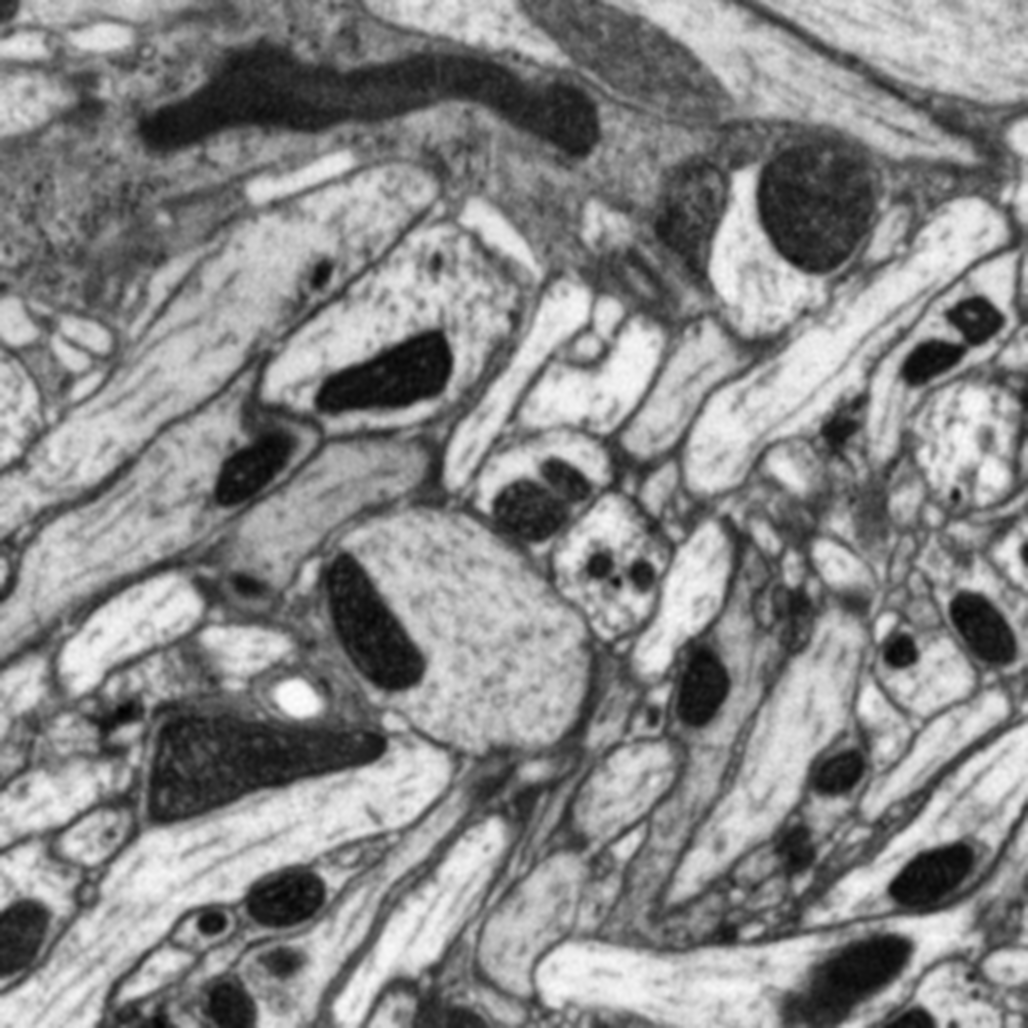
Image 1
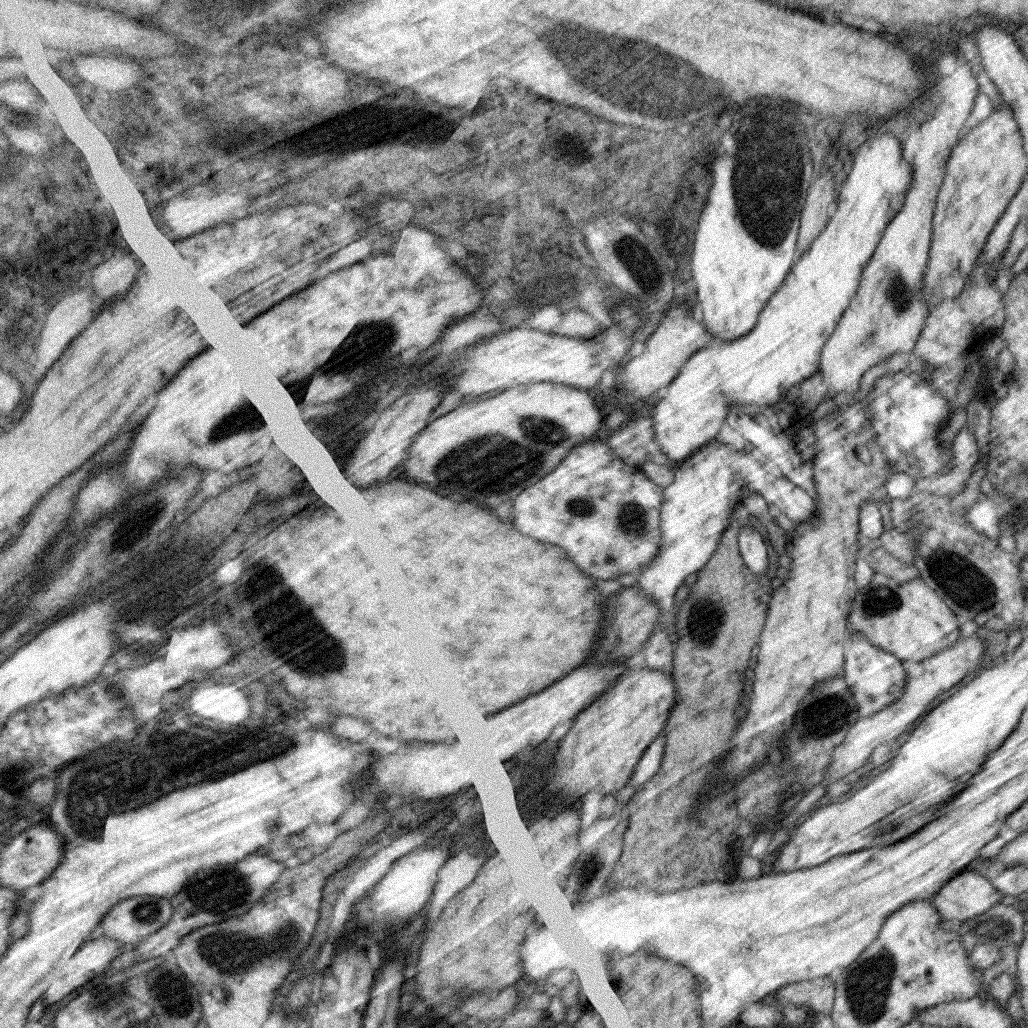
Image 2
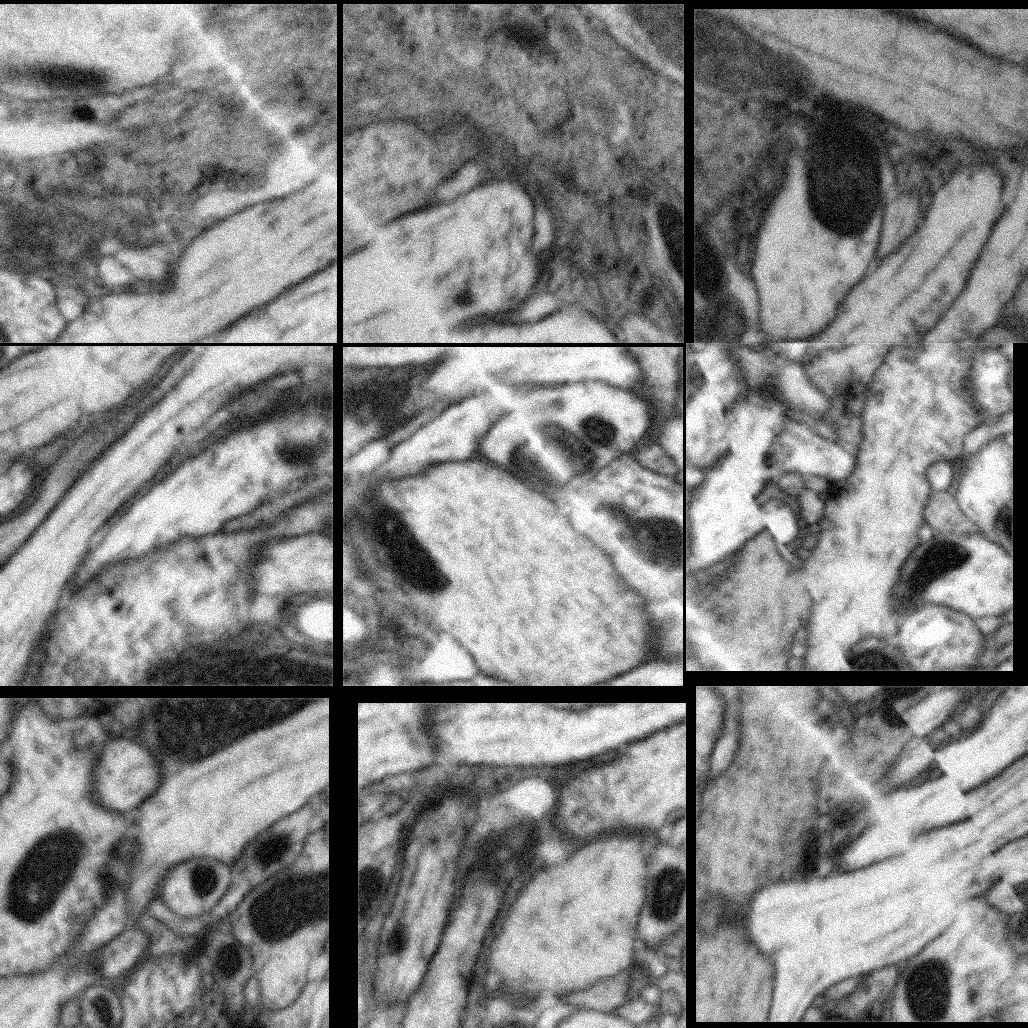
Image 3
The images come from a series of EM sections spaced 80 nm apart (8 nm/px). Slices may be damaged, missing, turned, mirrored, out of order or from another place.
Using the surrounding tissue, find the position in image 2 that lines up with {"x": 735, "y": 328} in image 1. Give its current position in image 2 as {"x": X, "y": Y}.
{"x": 709, "y": 305}

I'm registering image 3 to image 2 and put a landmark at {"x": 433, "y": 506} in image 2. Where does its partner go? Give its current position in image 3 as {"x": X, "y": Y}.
{"x": 511, "y": 487}

